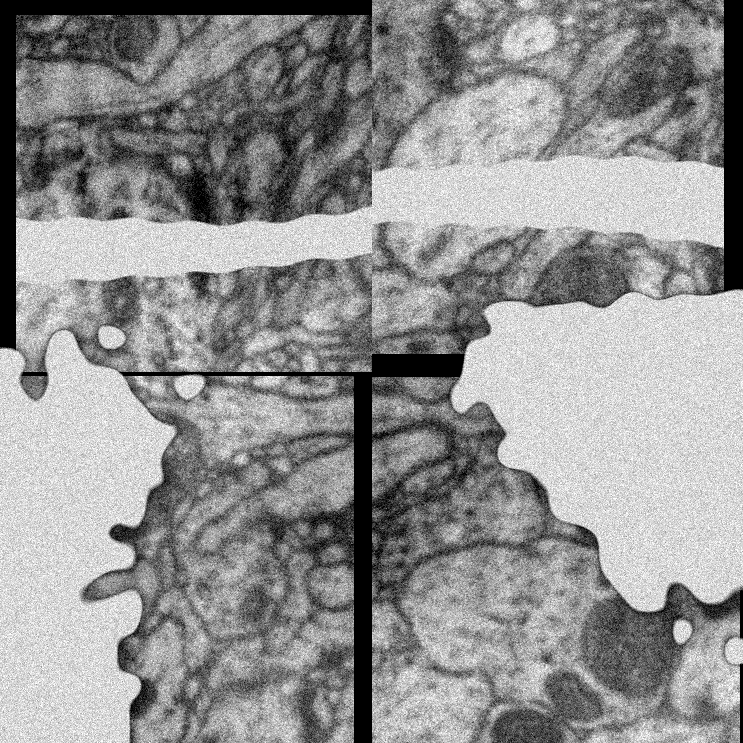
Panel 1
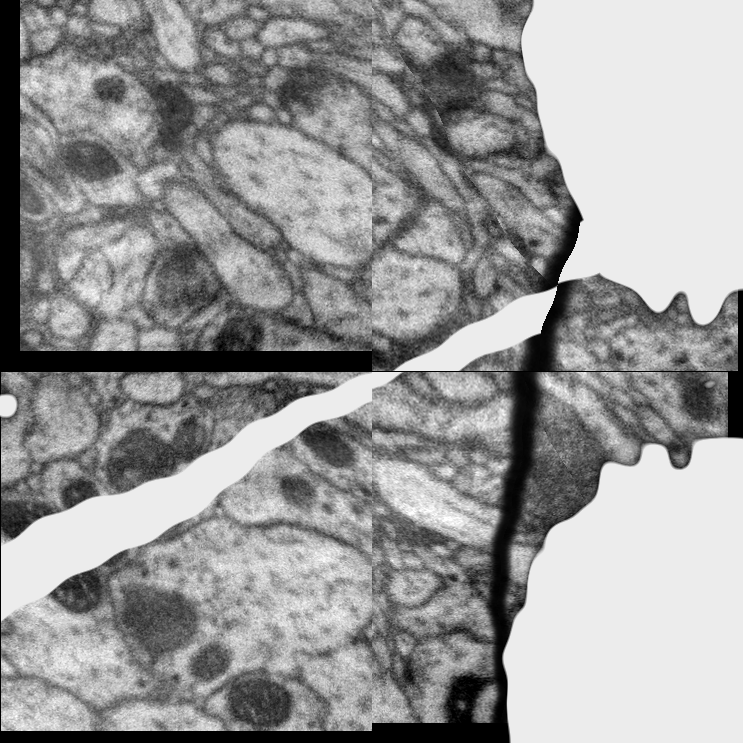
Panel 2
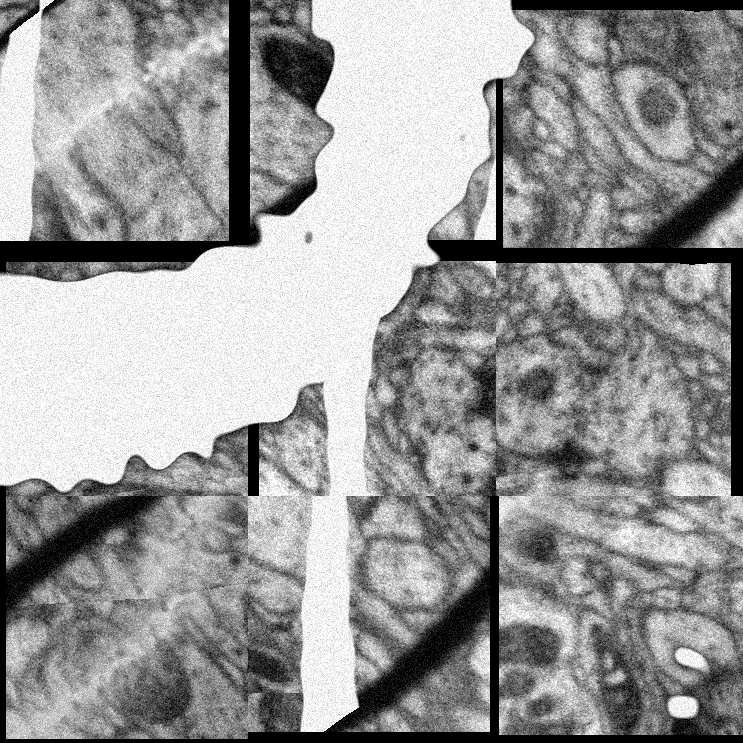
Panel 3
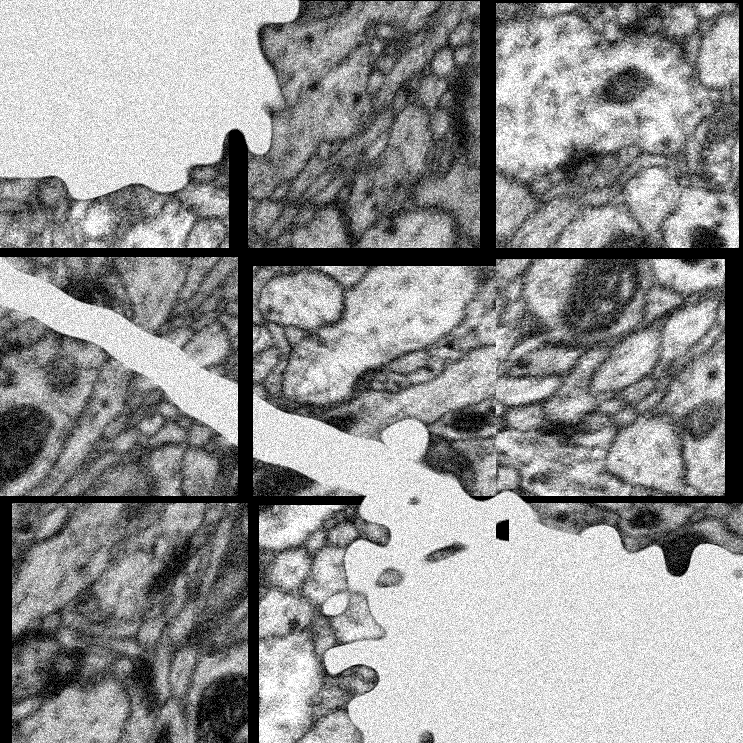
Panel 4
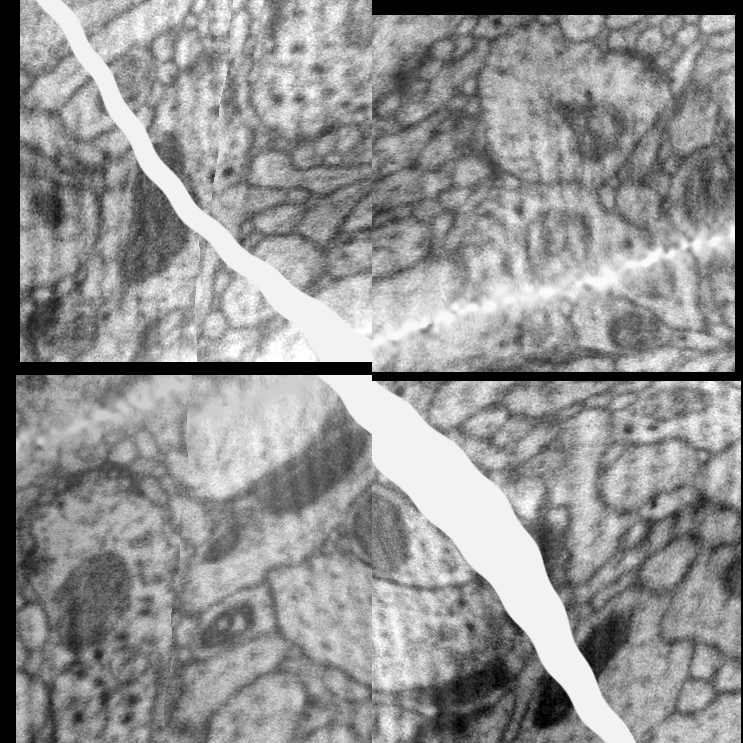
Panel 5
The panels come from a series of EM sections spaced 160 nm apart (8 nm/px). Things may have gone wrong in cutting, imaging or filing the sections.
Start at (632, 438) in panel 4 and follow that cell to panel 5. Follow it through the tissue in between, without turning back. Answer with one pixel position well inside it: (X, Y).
(646, 470)

